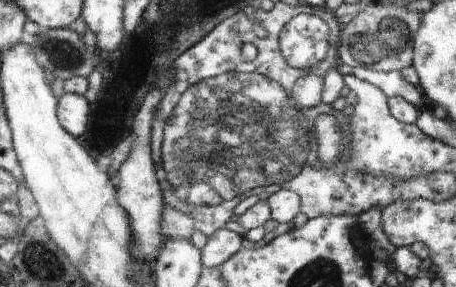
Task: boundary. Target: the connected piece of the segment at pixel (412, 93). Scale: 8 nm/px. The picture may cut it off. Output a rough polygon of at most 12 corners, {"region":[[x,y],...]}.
{"region":[[355,68],[353,75],[379,88],[421,106],[423,94],[399,71]]}

